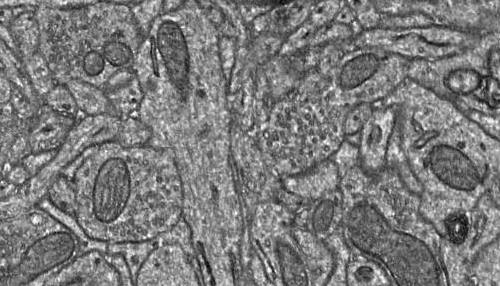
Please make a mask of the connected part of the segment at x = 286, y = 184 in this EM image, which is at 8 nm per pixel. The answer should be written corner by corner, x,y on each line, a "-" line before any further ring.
330,158
302,174
282,177
284,190
310,201
337,189
339,181
338,167

